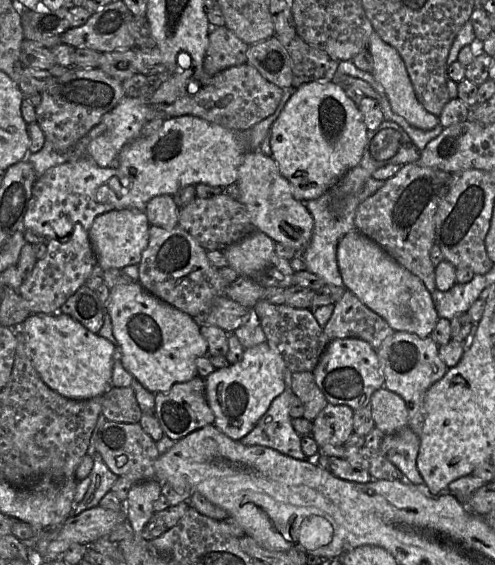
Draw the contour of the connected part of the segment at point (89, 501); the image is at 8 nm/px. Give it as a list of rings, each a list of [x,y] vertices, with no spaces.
[[[96,452],[93,456],[93,468],[89,475],[90,482],[87,492],[81,502],[75,505],[73,515],[99,505],[103,496],[111,491],[118,476],[111,472],[102,456]]]

